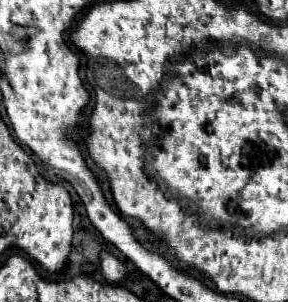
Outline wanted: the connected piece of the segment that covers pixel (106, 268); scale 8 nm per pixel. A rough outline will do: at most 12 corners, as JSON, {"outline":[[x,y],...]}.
{"outline":[[109,252],[101,254],[101,272],[111,284],[127,276],[127,268]]}

